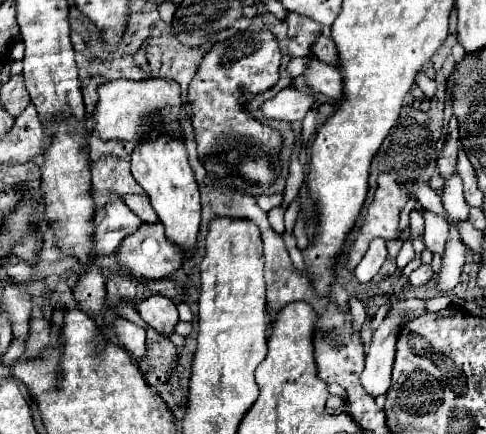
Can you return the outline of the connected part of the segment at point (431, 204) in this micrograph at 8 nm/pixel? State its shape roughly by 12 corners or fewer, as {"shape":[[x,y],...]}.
{"shape":[[432,187],[416,189],[420,205],[450,221],[446,209]]}

